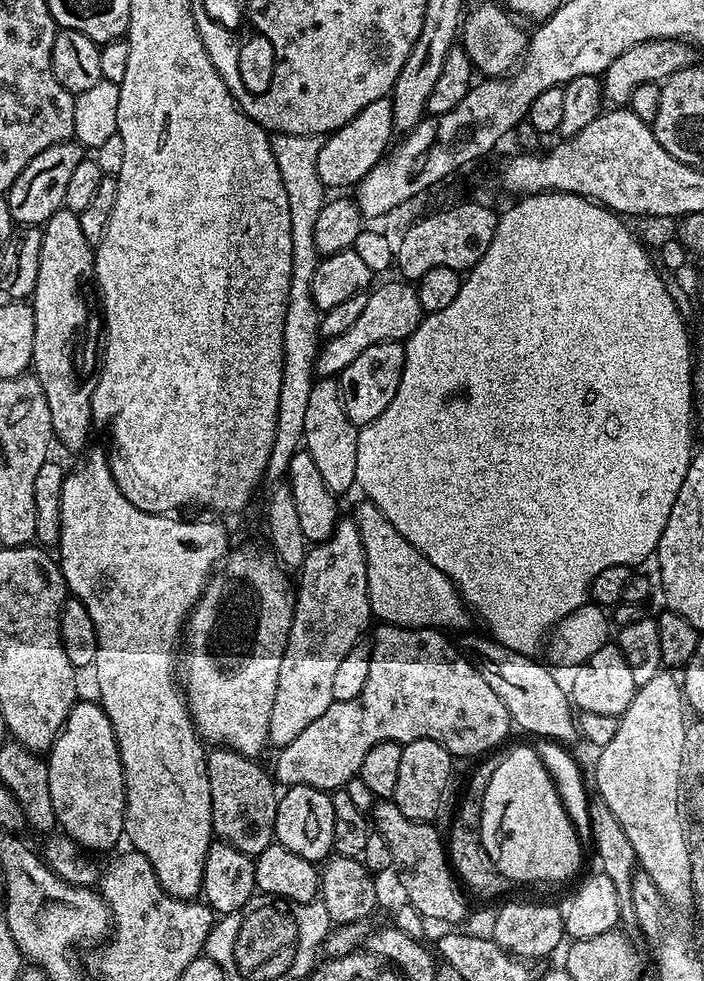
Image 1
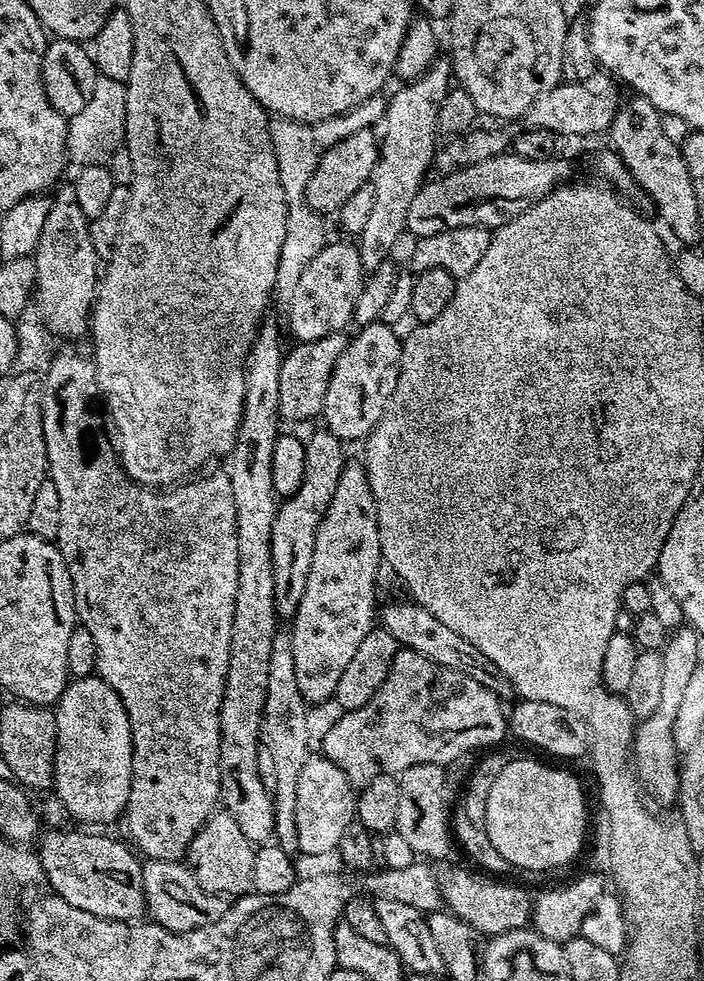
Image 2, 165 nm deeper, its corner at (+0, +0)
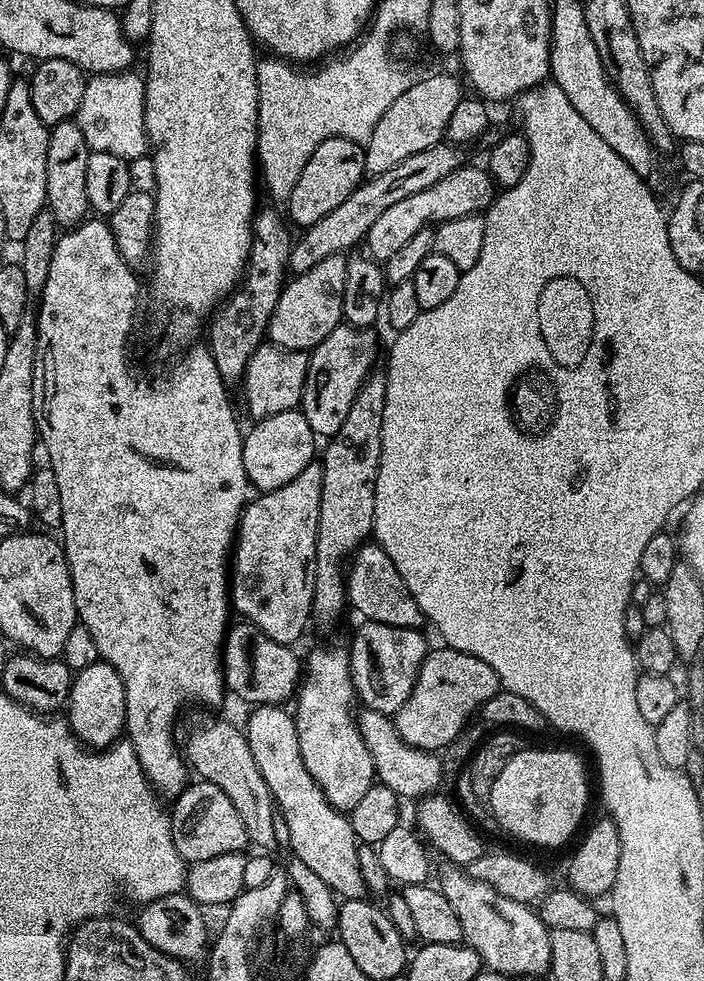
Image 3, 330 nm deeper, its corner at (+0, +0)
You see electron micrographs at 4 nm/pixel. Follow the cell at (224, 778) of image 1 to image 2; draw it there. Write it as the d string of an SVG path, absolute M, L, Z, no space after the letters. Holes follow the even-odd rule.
M271 318L265 319L256 331L252 348L248 351L246 394L244 409L234 438L234 446L227 453L226 471L234 489L234 510L238 526L238 594L234 594L234 626L230 626L230 662L224 679L224 693L220 703L220 800L231 813L242 834L259 846L274 836L274 806L272 794L258 774L258 754L261 749L260 723L266 706L266 678L270 678L270 650L274 650L274 634L278 627L274 602L274 562L272 561L272 527L278 507L278 493L274 490L274 442L282 435L282 421L278 406L278 374L284 361L286 344L280 341L280 328Z

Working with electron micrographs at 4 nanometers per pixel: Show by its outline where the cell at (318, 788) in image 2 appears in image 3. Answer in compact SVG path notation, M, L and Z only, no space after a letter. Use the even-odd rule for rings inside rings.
M324 644L321 648L314 649L308 660L306 656L302 683L294 700L302 762L306 762L310 778L318 782L330 806L345 814L351 813L352 808L358 806L359 800L376 780L370 750L366 750L366 742L362 742L362 734L356 725L354 709L358 701L352 685L348 651L345 645Z

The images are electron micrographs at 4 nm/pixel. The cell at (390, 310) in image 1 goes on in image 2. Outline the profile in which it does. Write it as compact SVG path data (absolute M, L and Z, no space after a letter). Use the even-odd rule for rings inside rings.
M335 332L326 334L326 338L293 343L285 351L278 374L278 406L281 421L308 420L311 416L319 417L323 413L326 386L330 382L330 374L334 374L334 365L338 363L338 358L342 358L345 343L345 333Z

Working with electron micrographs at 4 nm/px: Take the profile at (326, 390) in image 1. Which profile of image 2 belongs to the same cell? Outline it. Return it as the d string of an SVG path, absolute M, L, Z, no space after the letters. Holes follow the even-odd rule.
M319 430L312 437L304 440L306 450L306 470L302 474L302 482L296 492L289 492L279 501L272 527L272 561L274 562L274 602L276 614L280 618L291 618L298 610L298 602L302 602L302 593L306 590L306 578L310 574L310 558L314 558L314 534L326 514L326 506L330 506L330 498L334 498L334 489L338 486L338 477L342 475L342 466L346 459L345 441L339 440L333 432Z

